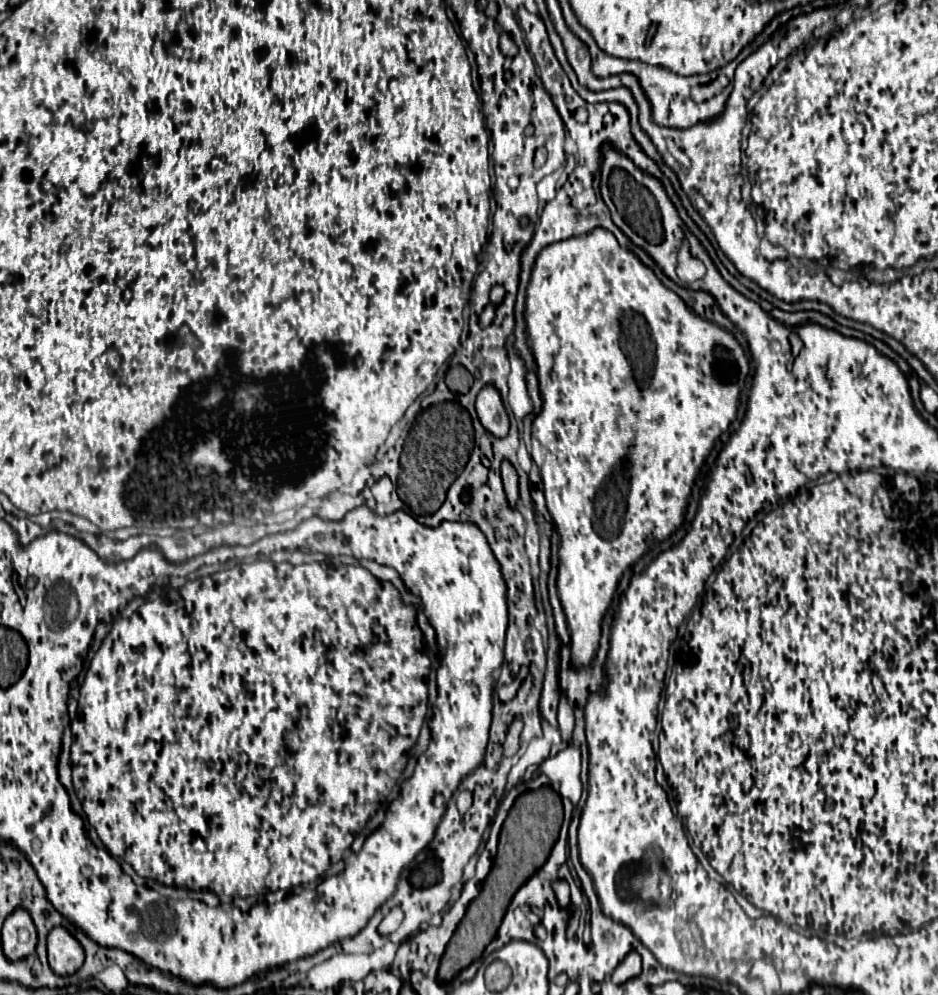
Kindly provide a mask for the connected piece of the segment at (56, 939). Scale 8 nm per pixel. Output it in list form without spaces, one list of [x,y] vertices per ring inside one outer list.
[[[62,926],[48,934],[48,962],[58,976],[74,974],[84,962],[84,950],[80,942]]]

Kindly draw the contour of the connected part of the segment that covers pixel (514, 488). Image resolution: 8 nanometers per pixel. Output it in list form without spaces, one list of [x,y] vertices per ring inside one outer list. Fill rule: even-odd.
[[[508,460],[502,462],[502,482],[504,482],[508,502],[516,504],[516,500],[518,500],[518,474]]]

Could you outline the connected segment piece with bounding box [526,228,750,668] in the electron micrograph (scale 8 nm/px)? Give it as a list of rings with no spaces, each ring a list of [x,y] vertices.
[[[596,228],[586,236],[550,244],[540,252],[532,270],[528,290],[526,290],[526,330],[528,330],[530,348],[538,366],[536,376],[540,382],[540,394],[544,398],[542,410],[532,424],[532,436],[552,456],[552,458],[544,458],[540,476],[542,476],[546,506],[552,514],[556,532],[560,534],[558,596],[566,614],[568,630],[572,634],[572,664],[580,668],[594,660],[594,654],[598,650],[598,640],[600,640],[602,616],[612,602],[612,596],[616,592],[622,572],[628,570],[636,560],[640,560],[642,554],[646,554],[652,544],[666,540],[684,522],[684,510],[690,500],[692,484],[698,476],[698,470],[702,468],[718,436],[726,432],[732,420],[736,418],[738,396],[746,382],[746,376],[750,374],[750,364],[742,346],[736,342],[732,334],[690,312],[688,306],[680,302],[680,298],[672,290],[662,286],[662,282],[656,278],[656,274],[650,268],[646,268],[632,252],[620,248],[612,232],[604,228]]]

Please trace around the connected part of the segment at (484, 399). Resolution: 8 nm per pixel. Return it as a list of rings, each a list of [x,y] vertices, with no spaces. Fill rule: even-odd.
[[[492,384],[484,386],[478,392],[478,396],[476,396],[476,412],[478,412],[478,418],[480,418],[482,426],[488,432],[492,432],[498,438],[504,438],[508,434],[508,428],[510,428],[508,414],[506,414],[506,408],[502,404],[500,392]]]

